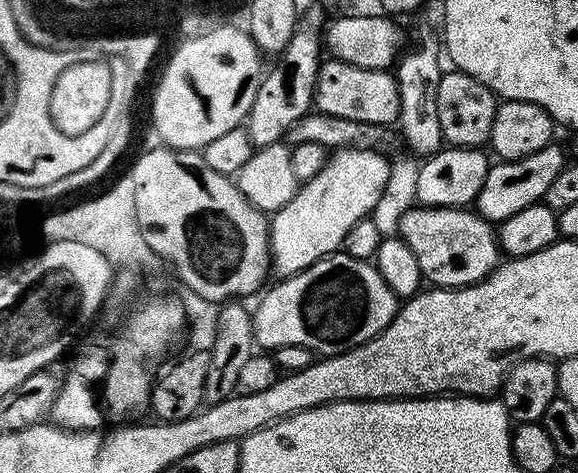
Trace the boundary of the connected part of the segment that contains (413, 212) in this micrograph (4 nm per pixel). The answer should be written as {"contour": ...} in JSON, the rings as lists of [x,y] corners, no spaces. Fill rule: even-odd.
{"contour":[[[412,207],[400,219],[397,233],[405,243],[409,243],[409,251],[417,255],[424,278],[435,287],[457,289],[461,285],[476,285],[485,280],[501,261],[501,250],[492,222],[463,207]]]}

